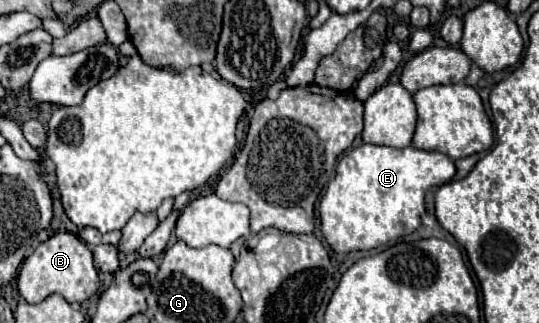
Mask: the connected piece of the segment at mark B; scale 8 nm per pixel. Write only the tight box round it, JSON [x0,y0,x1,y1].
[16,232,100,304]

